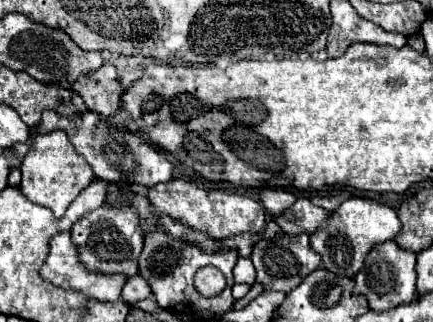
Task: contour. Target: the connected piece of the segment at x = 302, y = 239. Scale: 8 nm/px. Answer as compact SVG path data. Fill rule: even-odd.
M306 233L290 237L284 235L280 239L270 239L270 241L260 241L254 245L254 251L250 255L254 267L256 267L256 283L262 283L264 291L282 291L290 293L296 285L304 281L306 275L310 275L314 269L322 267L322 259L318 253L310 249L310 237Z

